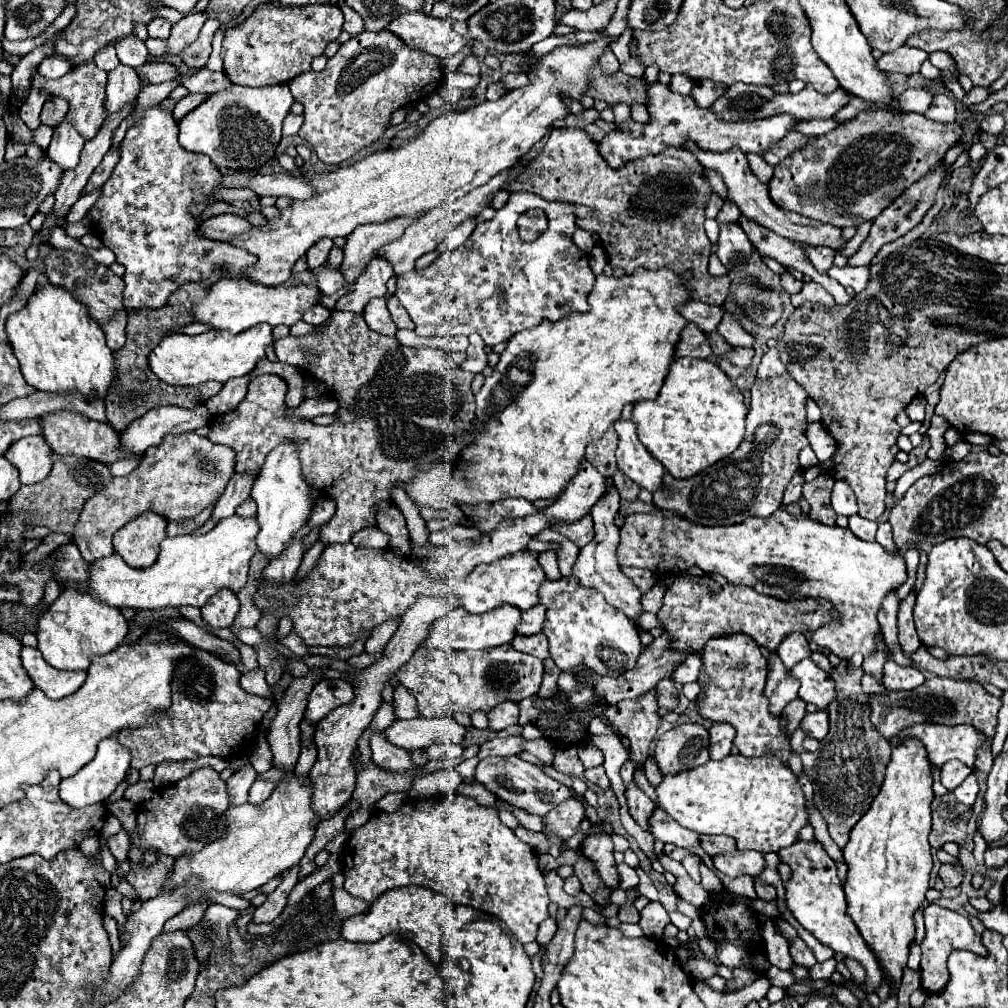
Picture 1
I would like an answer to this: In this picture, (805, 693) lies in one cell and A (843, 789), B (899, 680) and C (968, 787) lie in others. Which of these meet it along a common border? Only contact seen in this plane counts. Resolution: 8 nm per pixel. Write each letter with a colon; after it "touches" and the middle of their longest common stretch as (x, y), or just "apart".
A: touches (835, 694)
B: apart
C: apart

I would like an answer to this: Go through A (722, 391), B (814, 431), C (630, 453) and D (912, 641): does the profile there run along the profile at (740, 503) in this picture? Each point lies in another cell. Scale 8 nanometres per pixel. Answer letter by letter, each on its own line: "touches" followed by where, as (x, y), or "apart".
A: touches (716, 461)
B: touches (806, 435)
C: touches (660, 483)
D: apart

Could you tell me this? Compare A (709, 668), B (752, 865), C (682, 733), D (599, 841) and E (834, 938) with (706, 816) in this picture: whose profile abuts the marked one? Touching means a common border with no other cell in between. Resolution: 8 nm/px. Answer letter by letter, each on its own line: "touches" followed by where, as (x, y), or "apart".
A: touches (763, 755)
B: touches (750, 850)
C: touches (686, 770)
D: apart
E: touches (788, 846)

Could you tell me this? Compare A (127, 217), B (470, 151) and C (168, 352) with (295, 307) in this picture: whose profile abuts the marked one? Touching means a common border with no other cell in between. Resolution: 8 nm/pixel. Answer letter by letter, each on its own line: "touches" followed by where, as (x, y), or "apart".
A: touches (226, 277)
B: touches (262, 283)
C: touches (244, 329)

